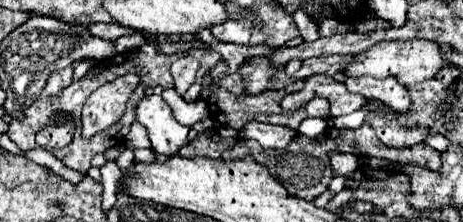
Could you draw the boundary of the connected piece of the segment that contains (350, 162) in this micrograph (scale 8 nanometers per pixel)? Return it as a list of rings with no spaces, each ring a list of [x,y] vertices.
[[[332,151],[330,155],[330,165],[332,165],[332,173],[334,175],[350,175],[356,167],[358,167],[358,157],[352,153],[340,153],[340,151]]]

